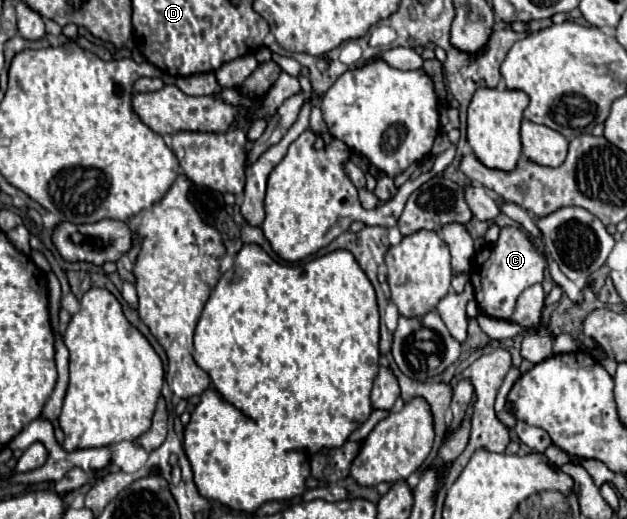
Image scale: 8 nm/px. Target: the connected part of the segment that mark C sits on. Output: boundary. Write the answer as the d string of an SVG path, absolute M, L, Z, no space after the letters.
M516 227L500 229L498 243L480 249L470 269L470 281L474 285L474 297L480 311L492 319L510 321L520 293L534 283L542 283L544 269L546 269L544 255L530 243L524 231Z

